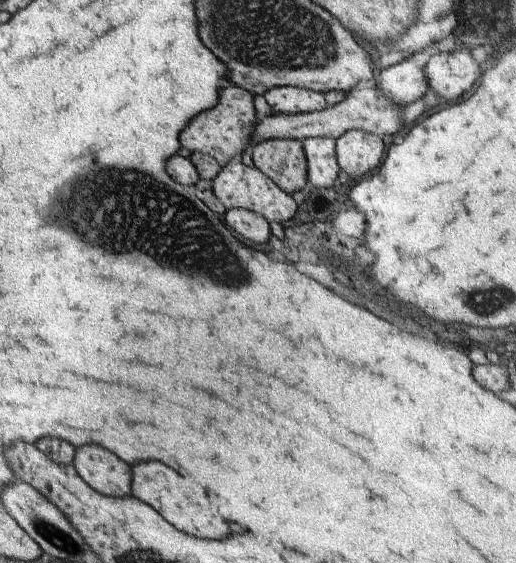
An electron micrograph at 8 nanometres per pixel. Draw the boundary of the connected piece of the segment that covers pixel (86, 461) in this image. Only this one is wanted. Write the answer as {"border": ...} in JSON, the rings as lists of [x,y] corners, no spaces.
{"border":[[[79,447],[73,464],[85,483],[103,495],[121,497],[132,493],[132,467],[103,447]]]}

